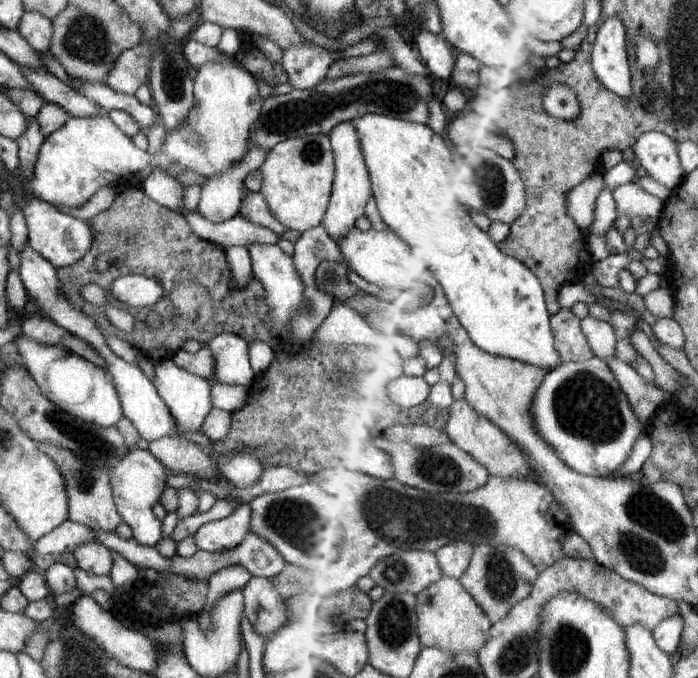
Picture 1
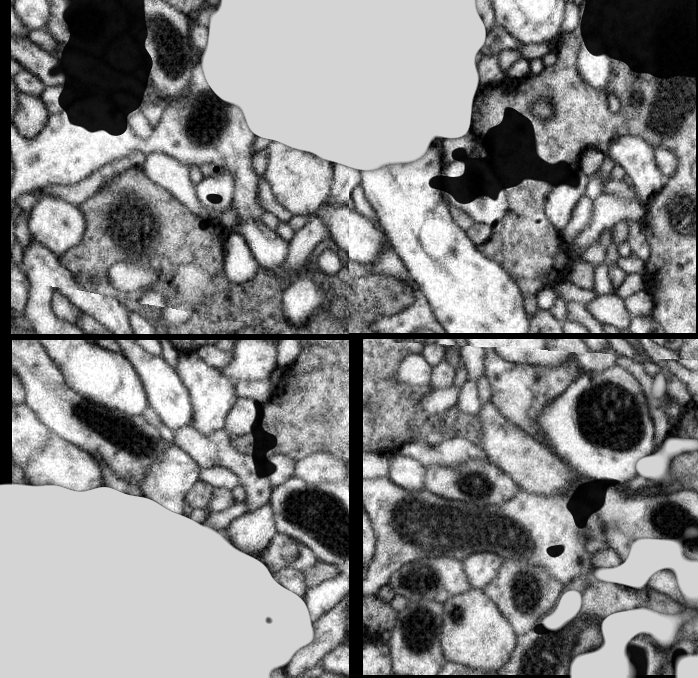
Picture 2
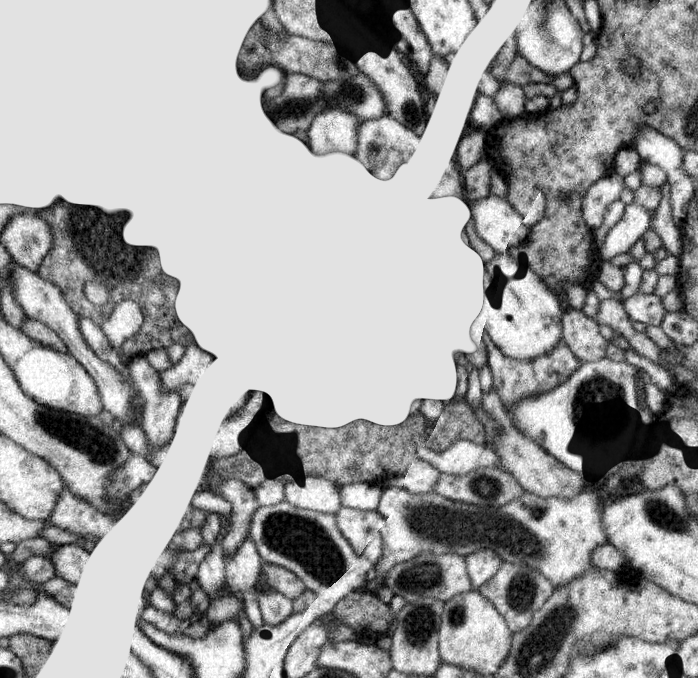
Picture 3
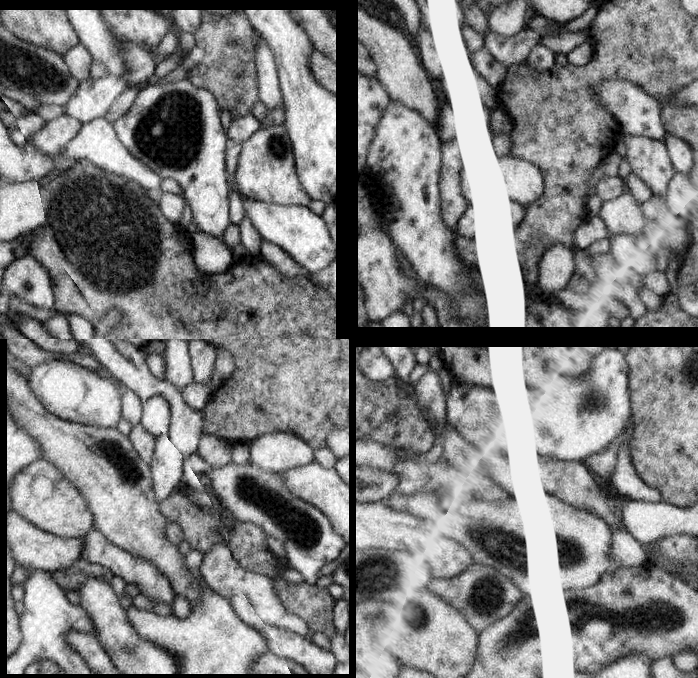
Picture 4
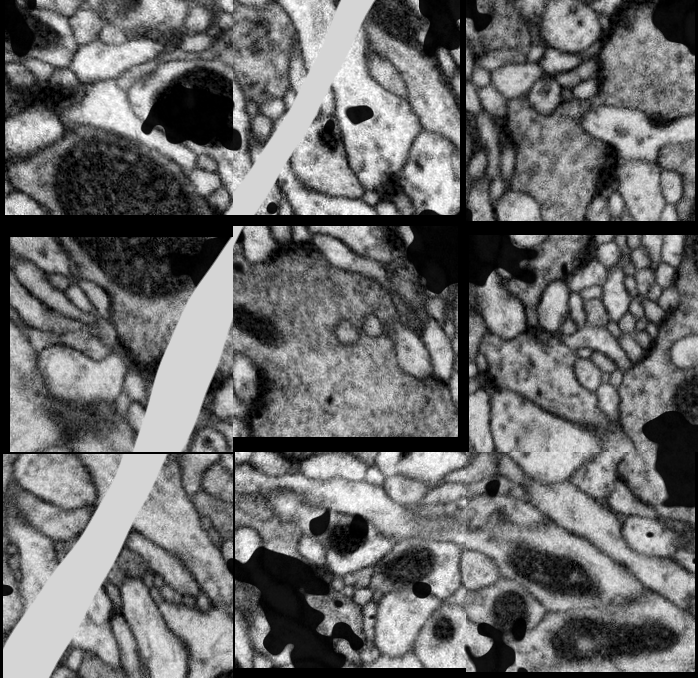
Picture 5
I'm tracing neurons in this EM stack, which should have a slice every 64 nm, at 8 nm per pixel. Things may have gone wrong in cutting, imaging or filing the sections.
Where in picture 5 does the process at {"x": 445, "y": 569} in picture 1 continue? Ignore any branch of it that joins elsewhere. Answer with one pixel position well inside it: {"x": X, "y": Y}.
{"x": 473, "y": 571}

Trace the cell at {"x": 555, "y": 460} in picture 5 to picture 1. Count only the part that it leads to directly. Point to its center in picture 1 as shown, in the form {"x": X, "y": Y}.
{"x": 579, "y": 411}

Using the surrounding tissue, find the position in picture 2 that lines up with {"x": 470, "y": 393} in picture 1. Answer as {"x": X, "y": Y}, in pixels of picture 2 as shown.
{"x": 494, "y": 401}

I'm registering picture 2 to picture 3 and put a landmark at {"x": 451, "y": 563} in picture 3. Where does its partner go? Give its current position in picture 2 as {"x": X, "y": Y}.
{"x": 451, "y": 564}

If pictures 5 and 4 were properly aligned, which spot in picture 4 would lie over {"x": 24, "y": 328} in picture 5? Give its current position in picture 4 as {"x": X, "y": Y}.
{"x": 28, "y": 346}

